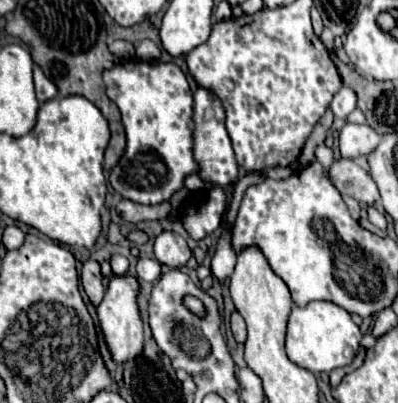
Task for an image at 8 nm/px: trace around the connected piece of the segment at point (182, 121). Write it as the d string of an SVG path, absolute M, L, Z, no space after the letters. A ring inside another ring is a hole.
M127 60L105 70L103 80L107 96L121 110L127 134L127 150L109 174L111 186L123 198L139 204L169 200L173 192L183 188L183 178L197 172L191 156L193 92L185 74L173 62Z

